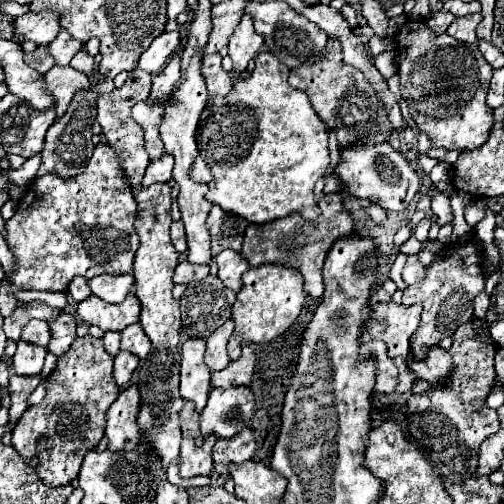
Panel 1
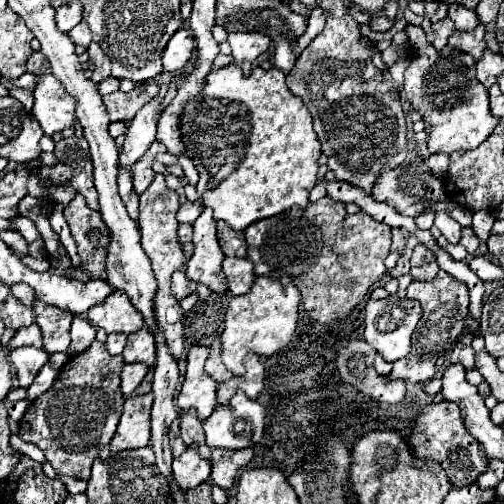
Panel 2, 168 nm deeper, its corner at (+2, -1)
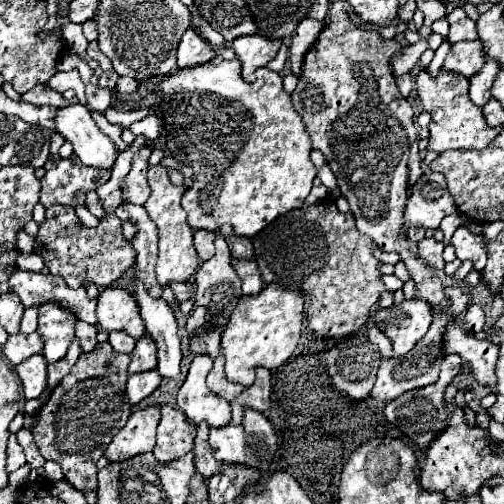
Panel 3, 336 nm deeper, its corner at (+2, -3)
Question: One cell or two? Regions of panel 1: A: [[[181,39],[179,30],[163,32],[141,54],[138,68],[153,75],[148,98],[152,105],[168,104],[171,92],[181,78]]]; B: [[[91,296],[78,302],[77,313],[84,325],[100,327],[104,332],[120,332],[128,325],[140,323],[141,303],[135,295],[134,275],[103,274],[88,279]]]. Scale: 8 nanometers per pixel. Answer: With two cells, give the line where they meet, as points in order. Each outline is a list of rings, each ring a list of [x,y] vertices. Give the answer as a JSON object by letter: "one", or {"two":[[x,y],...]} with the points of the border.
{"A":{"two":[[180,49],[167,60],[163,68],[153,75]]},"B":{"two":[[132,290],[118,303],[106,302],[98,296],[91,294]]}}

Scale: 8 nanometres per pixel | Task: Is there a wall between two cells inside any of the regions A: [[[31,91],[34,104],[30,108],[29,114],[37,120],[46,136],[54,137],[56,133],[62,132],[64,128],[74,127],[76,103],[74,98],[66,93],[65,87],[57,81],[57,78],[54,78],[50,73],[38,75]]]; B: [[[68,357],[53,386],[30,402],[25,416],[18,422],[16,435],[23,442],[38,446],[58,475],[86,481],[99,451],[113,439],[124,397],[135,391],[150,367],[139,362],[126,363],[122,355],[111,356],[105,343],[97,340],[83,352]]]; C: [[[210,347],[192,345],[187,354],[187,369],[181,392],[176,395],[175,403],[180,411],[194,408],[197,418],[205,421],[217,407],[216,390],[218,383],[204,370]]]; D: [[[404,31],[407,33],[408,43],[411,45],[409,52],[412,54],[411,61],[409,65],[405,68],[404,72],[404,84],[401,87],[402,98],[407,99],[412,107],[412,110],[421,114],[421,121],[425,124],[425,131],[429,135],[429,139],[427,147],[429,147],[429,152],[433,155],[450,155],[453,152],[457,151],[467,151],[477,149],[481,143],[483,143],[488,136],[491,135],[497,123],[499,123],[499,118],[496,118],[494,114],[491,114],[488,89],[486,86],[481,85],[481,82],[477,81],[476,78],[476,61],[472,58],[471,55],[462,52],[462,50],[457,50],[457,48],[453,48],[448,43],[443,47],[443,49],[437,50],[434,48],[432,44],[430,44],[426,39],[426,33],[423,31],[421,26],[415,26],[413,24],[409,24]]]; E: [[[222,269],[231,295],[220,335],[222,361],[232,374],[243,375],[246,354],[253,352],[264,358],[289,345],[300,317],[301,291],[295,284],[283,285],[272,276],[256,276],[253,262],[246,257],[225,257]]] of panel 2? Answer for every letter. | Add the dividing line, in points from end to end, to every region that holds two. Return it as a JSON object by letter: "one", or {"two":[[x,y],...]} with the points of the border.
{"A":"one","B":{"two":[[125,362],[119,372],[119,388],[124,396]]},"C":"one","D":"one","E":{"two":[[256,276],[245,293],[231,297]]}}

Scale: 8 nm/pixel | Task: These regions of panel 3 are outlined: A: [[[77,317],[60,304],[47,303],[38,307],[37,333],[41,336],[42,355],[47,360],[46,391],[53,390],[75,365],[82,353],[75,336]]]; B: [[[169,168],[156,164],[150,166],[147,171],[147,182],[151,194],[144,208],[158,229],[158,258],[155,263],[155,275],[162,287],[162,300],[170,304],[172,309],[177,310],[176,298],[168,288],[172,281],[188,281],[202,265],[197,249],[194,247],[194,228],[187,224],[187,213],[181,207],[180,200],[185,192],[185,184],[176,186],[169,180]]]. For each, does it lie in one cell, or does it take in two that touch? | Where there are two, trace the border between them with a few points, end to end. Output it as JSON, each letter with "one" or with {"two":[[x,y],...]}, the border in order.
{"A":{"two":[[75,336],[68,344],[65,355],[55,362],[48,363]]},"B":"one"}

